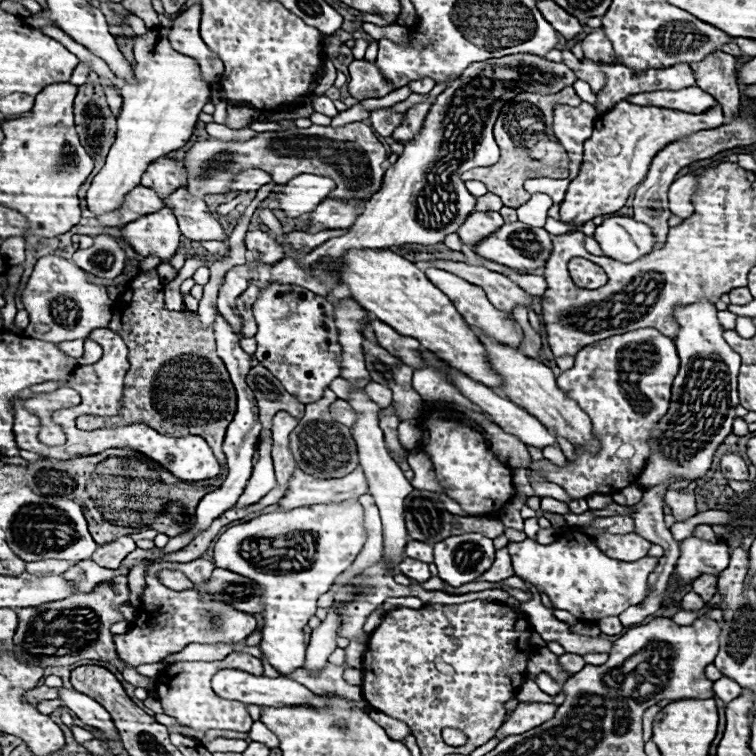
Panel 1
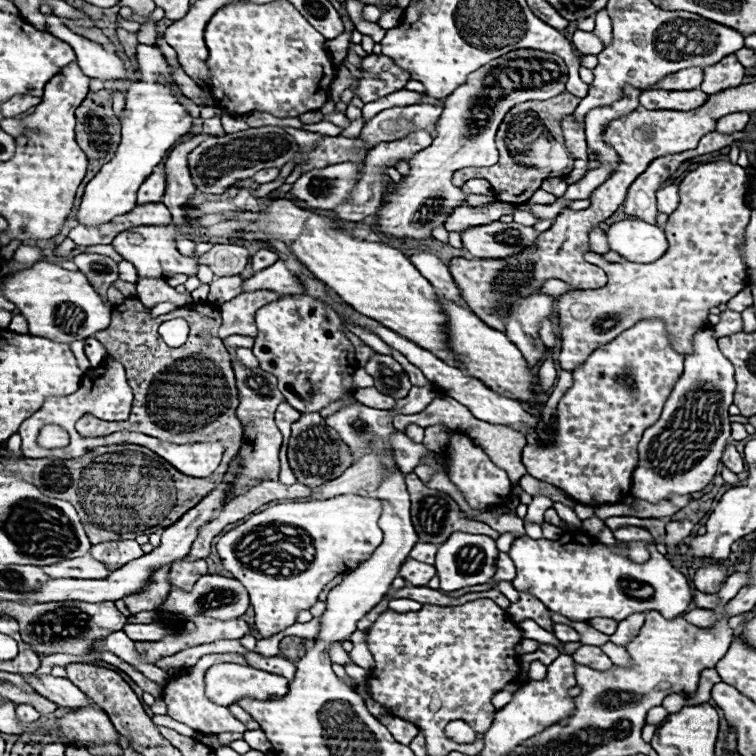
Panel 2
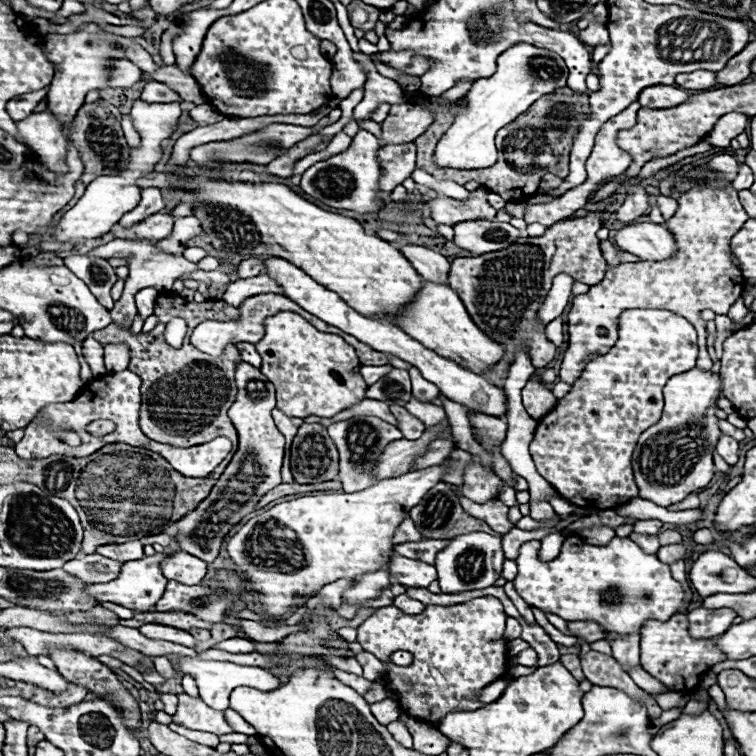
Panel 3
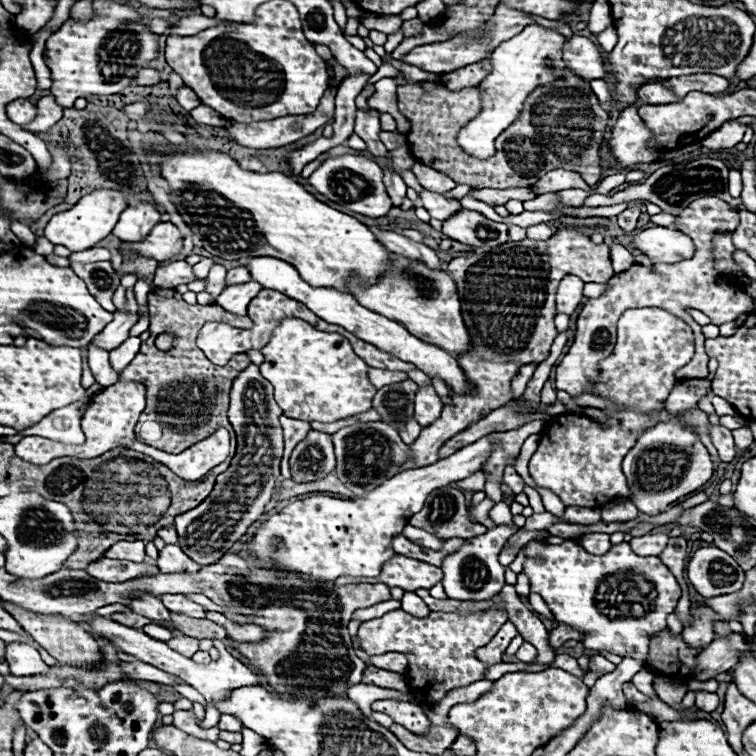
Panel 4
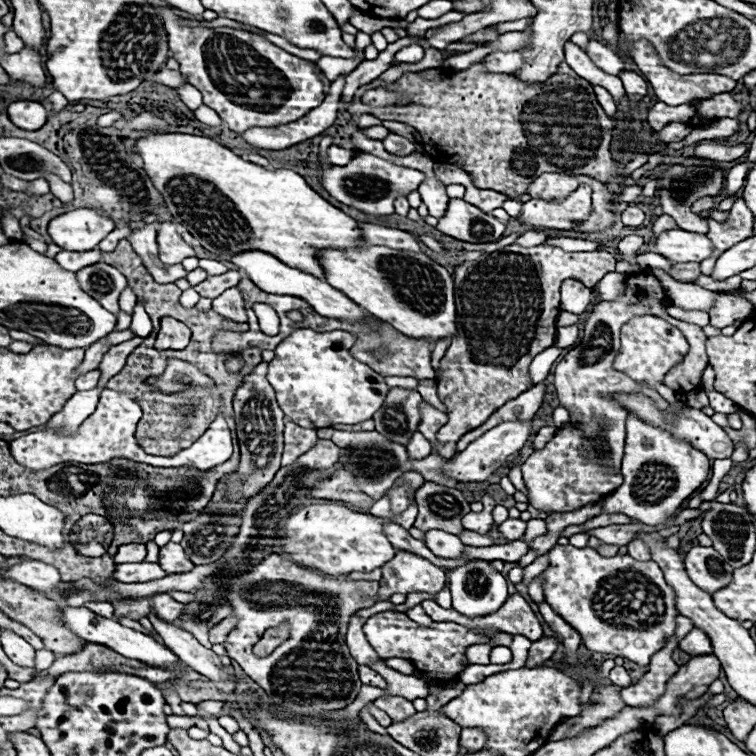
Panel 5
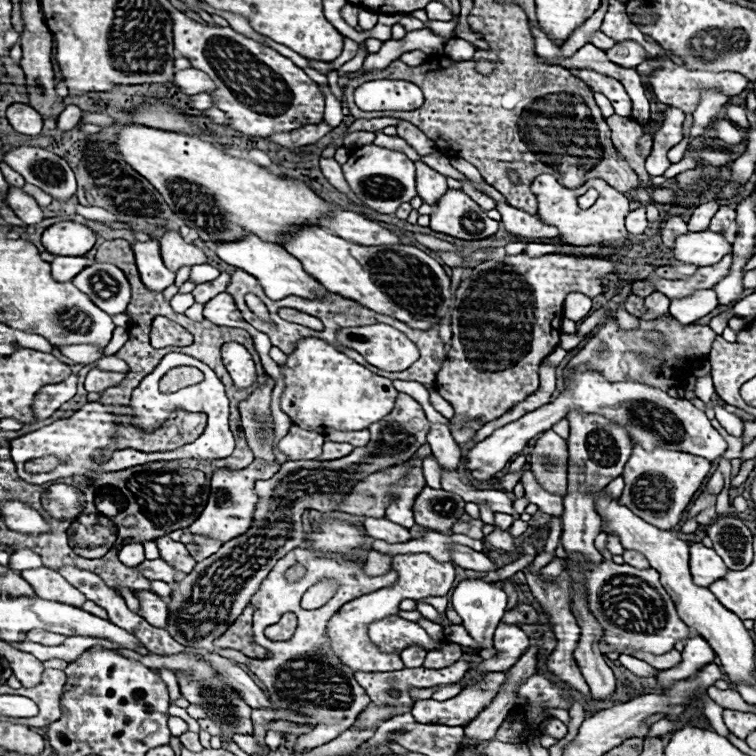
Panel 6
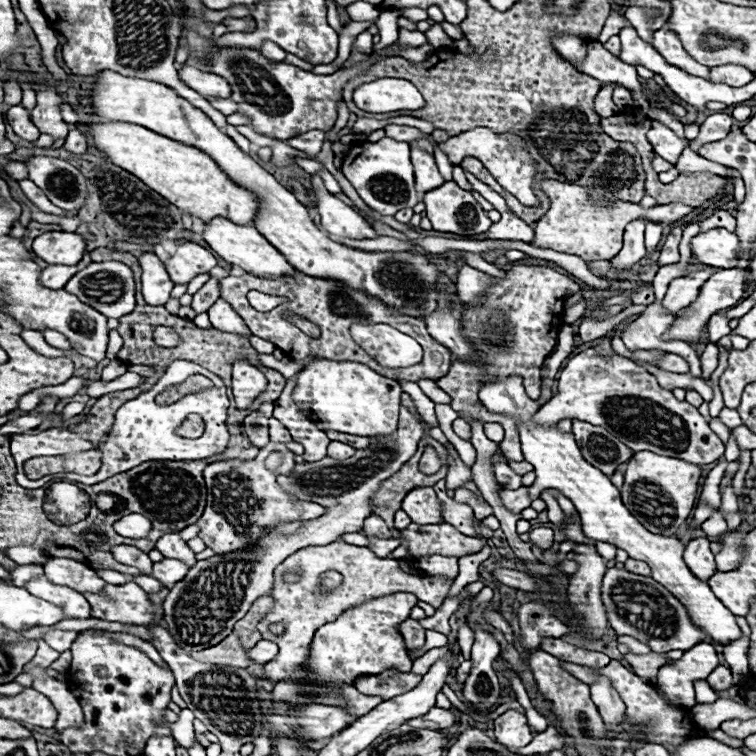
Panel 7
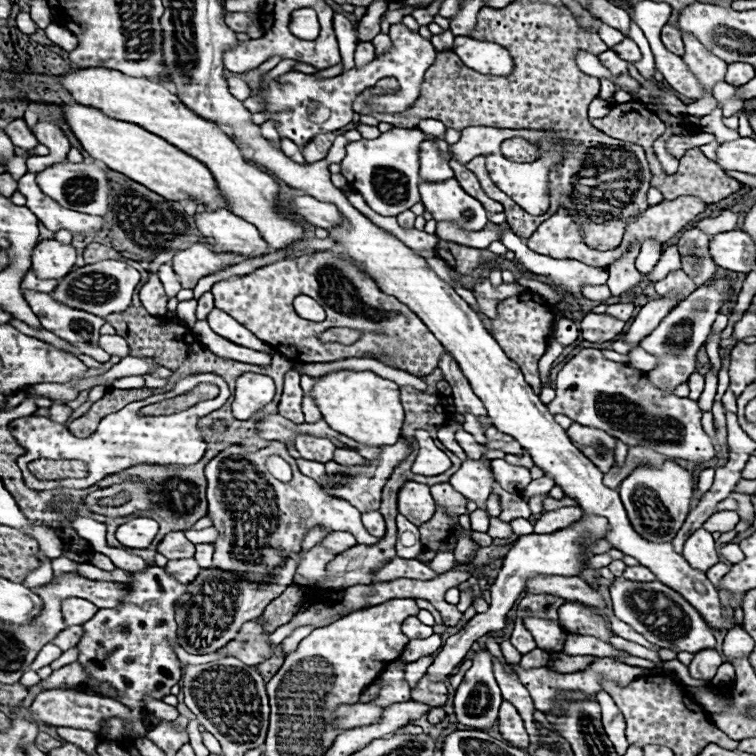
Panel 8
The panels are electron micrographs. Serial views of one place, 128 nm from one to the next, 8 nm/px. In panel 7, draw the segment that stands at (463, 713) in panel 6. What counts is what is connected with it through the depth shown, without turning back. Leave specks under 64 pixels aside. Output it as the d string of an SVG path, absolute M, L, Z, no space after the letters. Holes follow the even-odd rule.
M430 708L424 716L409 720L410 726L414 728L450 728L454 724L456 716L452 710L444 710L444 708Z

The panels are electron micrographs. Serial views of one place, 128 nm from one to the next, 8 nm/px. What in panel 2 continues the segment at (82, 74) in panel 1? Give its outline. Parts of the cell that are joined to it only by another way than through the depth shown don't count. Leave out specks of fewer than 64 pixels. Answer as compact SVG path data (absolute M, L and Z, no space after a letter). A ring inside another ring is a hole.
M48 14L46 26L48 26L48 32L52 32L54 36L60 36L60 40L72 44L72 48L78 56L78 66L82 68L82 72L88 78L100 78L104 82L126 78L126 74L128 74L126 66L116 54L106 52L100 44L74 34L68 26L62 24L62 18Z

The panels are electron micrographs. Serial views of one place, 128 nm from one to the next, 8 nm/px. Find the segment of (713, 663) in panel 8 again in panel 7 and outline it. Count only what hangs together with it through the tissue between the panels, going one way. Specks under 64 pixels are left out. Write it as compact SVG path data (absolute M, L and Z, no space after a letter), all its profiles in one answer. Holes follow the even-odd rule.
M710 642L696 644L680 660L674 660L660 668L656 690L660 696L674 708L692 708L694 700L694 682L706 680L712 668L718 666L718 654Z

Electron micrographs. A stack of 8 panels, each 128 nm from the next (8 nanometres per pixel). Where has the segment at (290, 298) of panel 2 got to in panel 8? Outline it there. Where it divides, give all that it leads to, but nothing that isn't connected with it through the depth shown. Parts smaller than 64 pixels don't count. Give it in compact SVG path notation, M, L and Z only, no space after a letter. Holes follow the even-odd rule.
M338 370L316 378L310 396L318 404L322 418L328 422L328 426L356 442L368 446L388 446L396 444L396 440L400 438L404 412L396 382L382 380L374 372Z

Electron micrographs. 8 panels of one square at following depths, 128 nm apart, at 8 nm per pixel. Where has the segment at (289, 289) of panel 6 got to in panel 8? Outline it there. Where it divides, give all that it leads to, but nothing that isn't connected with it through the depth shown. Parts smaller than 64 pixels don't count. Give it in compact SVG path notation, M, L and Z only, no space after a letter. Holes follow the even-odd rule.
M222 208L216 212L196 214L196 224L202 236L212 238L214 248L220 252L242 254L244 258L260 258L270 254L270 248L262 240L260 232L230 210Z

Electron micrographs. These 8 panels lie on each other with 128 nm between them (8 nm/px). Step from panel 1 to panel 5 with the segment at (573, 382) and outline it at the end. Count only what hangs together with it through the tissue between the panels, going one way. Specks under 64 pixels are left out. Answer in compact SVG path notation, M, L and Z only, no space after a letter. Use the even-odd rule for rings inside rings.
M652 314L634 316L632 320L628 320L622 326L622 346L620 346L620 352L614 360L614 368L624 372L626 376L636 380L638 384L654 388L664 400L668 400L672 404L678 400L678 396L672 388L668 388L664 384L664 376L670 368L674 368L676 364L680 364L684 360L688 350L690 350L690 344L676 326L672 326L666 320L652 316ZM566 424L558 428L556 436L542 450L534 452L522 464L524 482L530 490L528 500L532 506L536 506L538 510L550 508L554 512L574 512L584 508L586 504L602 500L622 484L622 474L618 470L600 466L584 456L582 440L582 430L574 428L572 424Z

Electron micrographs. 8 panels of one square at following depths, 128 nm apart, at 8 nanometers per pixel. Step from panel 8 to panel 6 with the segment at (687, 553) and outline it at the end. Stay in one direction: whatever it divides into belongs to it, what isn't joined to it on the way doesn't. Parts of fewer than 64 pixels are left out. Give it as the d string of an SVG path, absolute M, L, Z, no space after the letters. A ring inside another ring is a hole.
M698 542L690 546L690 572L694 584L708 588L712 582L720 580L728 568L724 568L724 562L712 548L706 548Z

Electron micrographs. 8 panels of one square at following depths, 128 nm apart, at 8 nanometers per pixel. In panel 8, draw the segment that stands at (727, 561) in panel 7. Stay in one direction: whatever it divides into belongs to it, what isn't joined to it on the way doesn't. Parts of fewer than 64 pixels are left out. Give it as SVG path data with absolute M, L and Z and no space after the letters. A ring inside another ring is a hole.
M718 562L718 564L714 564L706 574L708 574L708 578L712 580L712 584L718 584L718 582L720 582L720 576L724 576L728 570L730 570L730 566L728 566L726 562Z

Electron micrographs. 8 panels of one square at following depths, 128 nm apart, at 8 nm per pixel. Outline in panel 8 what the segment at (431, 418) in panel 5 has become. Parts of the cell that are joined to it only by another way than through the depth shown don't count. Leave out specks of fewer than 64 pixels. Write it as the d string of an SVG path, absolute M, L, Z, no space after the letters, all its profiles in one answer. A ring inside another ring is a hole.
M466 460L448 482L456 492L476 502L478 508L484 508L484 502L488 500L492 490L492 476L482 460ZM466 464L470 466L466 468Z

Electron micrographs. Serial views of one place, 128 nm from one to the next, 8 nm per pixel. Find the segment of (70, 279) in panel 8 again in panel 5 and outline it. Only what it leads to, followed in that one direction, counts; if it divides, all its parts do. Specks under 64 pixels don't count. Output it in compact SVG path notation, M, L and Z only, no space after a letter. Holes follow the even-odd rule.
M92 264L92 268L82 268L80 272L76 272L82 288L96 298L104 308L108 308L112 314L120 312L118 306L118 296L120 292L126 288L126 278L112 268L110 264Z

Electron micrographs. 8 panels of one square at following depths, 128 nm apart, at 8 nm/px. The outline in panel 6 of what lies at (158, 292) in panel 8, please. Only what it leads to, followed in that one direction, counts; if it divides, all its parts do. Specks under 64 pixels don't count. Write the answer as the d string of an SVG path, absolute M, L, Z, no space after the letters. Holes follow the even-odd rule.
M148 240L148 242L134 242L132 250L136 254L136 266L140 270L142 282L150 290L164 290L170 284L174 284L176 272L168 270L160 258L160 246L158 240Z

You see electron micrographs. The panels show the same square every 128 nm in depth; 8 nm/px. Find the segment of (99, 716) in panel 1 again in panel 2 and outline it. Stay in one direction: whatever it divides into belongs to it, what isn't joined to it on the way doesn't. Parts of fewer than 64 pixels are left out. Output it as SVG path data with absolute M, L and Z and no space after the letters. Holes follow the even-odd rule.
M48 674L48 676L42 676L40 680L30 678L30 684L38 694L56 702L62 708L76 710L76 708L92 706L92 700L84 692L80 692L68 678L54 678Z

